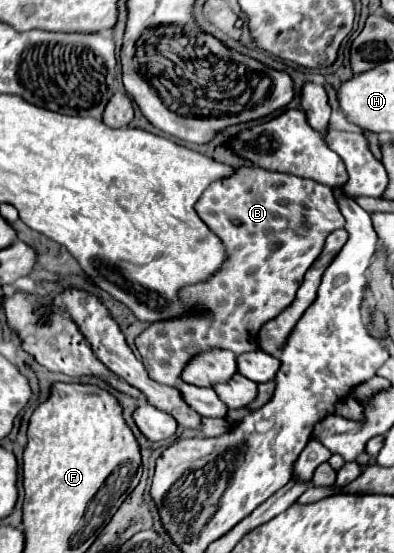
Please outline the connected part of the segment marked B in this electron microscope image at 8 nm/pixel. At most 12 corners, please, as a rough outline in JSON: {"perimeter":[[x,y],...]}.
{"perimeter":[[255,166],[211,184],[199,216],[231,248],[195,308],[135,340],[177,386],[213,346],[257,350],[325,238],[329,186]]}

